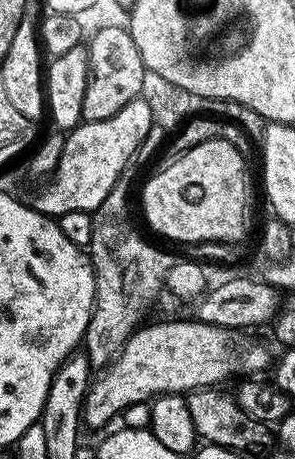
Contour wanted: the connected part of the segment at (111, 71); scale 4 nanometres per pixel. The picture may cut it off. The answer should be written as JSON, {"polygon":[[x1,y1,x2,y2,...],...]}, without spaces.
{"polygon":[[128,26,101,27,93,36,88,36,87,50,89,53,89,76,87,89,83,93,84,122,107,121,119,113,131,101,141,98,145,62,139,57,139,48,131,37]]}

